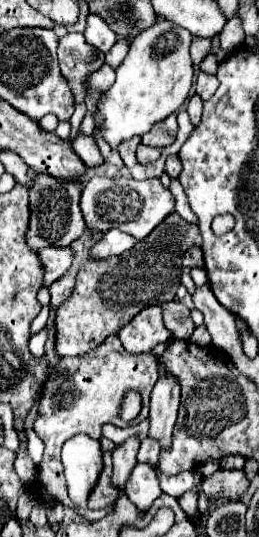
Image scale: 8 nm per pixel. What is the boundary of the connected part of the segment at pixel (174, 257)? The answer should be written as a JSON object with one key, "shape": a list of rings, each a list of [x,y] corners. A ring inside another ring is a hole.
{"shape":[[[171,213],[151,231],[151,235],[147,235],[143,241],[139,241],[135,245],[135,249],[129,249],[127,253],[117,255],[117,257],[107,257],[103,261],[85,263],[75,277],[73,295],[57,307],[57,313],[55,313],[55,353],[59,357],[85,355],[91,349],[95,349],[97,345],[101,345],[109,335],[119,333],[119,329],[123,325],[127,325],[141,309],[157,305],[157,299],[159,299],[159,303],[167,303],[167,301],[175,299],[177,287],[181,285],[181,269],[183,269],[181,257],[185,255],[185,251],[189,247],[199,245],[199,243],[201,243],[199,227],[193,223],[187,223],[177,213]]]}

